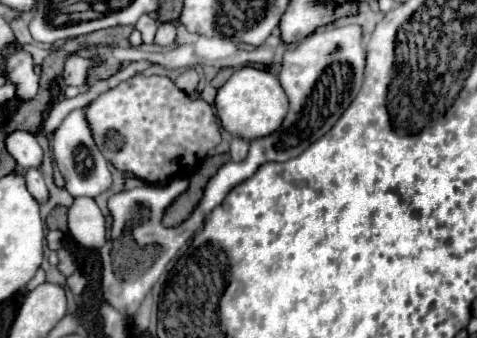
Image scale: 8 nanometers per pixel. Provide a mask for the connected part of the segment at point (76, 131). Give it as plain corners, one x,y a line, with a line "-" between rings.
72,110
64,122
60,124
60,128
54,132
54,140
52,140
52,152
54,152
54,160
56,166
60,168
64,180
66,180
66,190
72,196
88,196
88,198
96,198
98,194
106,192
112,186
112,174
108,168
106,158
100,154
98,146
92,140
88,122
84,118
84,110

